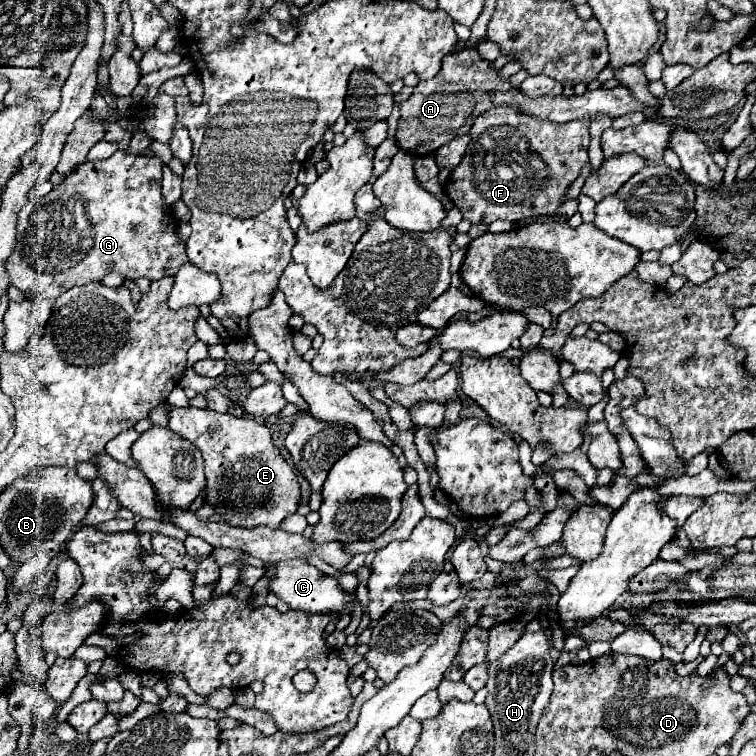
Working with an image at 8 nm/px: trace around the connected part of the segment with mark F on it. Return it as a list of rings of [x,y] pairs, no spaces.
[[[494,107],[474,119],[474,125],[470,129],[472,141],[468,145],[468,153],[464,155],[464,161],[450,173],[444,191],[470,223],[490,225],[496,219],[516,223],[532,215],[554,213],[562,205],[562,193],[588,163],[588,127],[590,121],[570,121],[566,125],[554,125],[552,121],[540,121],[538,117],[524,117],[522,113],[516,113],[516,109]]]

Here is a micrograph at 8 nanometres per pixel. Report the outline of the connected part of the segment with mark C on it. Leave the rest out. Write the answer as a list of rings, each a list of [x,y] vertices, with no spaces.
[[[290,559],[290,561],[274,561],[264,565],[264,577],[270,579],[268,591],[272,591],[280,601],[284,601],[290,609],[304,609],[304,611],[324,611],[334,609],[340,611],[348,601],[354,603],[354,593],[346,593],[336,577],[322,575],[316,567],[308,565],[304,559]]]

